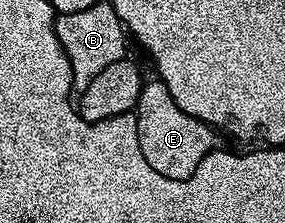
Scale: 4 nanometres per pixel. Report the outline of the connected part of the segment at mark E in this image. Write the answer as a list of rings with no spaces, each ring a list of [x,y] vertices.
[[[158,78],[149,79],[138,94],[136,103],[136,123],[134,125],[134,144],[142,150],[142,158],[157,170],[180,168],[181,177],[194,174],[205,163],[216,144],[217,133],[198,118],[186,114],[170,94],[170,90]]]

